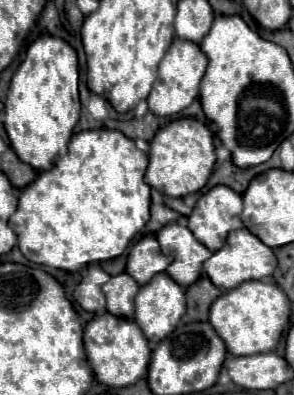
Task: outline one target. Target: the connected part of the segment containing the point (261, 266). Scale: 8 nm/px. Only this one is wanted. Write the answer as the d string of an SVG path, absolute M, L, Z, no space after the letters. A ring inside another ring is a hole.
M239 228L239 230L233 230L227 236L227 242L225 242L225 246L221 250L217 250L209 260L205 260L203 268L205 268L207 276L211 278L211 282L217 288L229 290L229 288L239 286L241 282L271 276L273 270L277 268L277 258L273 254L273 250L269 246L265 246L255 234L251 234L247 228Z

